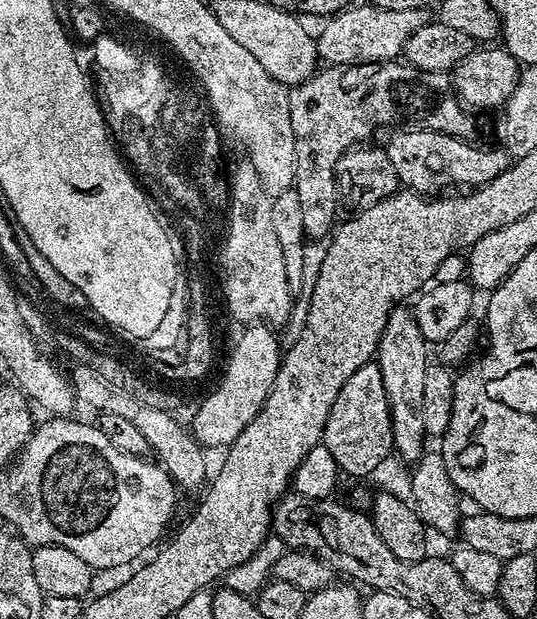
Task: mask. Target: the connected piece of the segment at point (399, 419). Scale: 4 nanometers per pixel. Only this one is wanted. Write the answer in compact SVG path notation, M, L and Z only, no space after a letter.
M400 305L391 311L389 321L385 325L385 333L381 333L375 361L381 369L386 399L389 401L394 452L400 455L403 460L409 461L408 463L415 463L425 453L425 441L427 442L422 396L425 394L425 373L429 366L429 358L427 359L429 347L417 325L414 310L407 308L406 311L405 308L406 306Z

